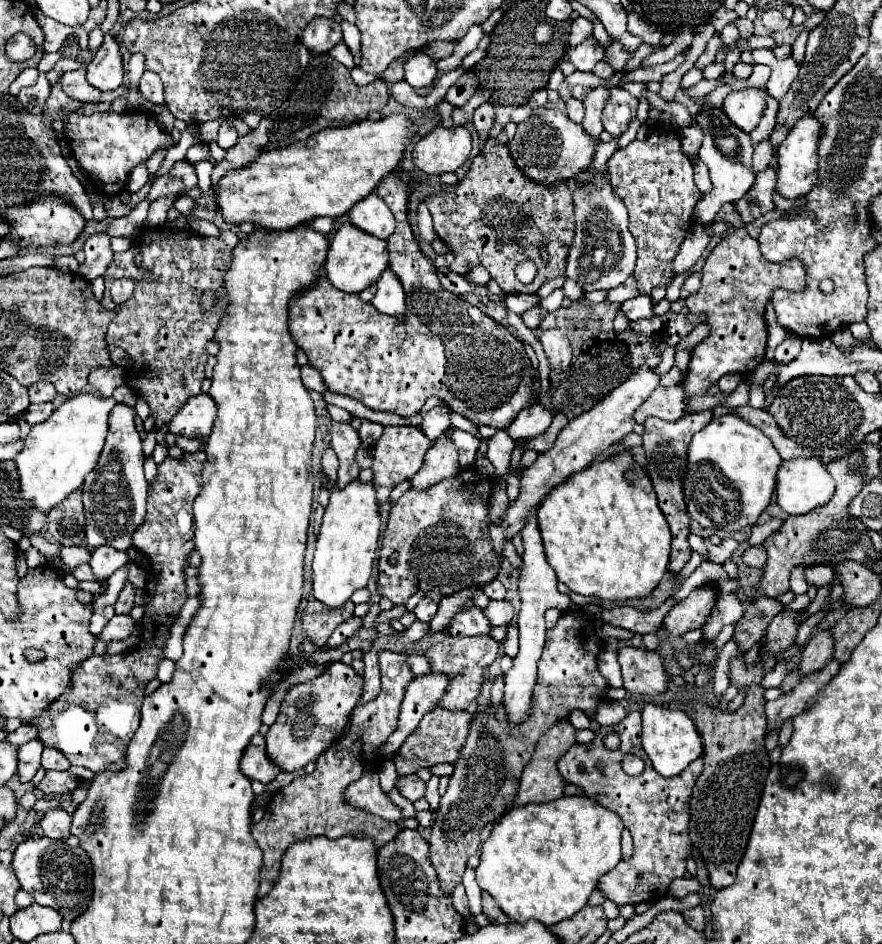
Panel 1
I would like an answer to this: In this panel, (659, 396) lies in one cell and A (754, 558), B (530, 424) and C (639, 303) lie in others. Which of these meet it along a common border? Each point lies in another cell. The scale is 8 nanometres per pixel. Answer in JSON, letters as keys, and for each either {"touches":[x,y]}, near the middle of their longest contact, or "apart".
{"A":"apart","B":"apart","C":"apart"}

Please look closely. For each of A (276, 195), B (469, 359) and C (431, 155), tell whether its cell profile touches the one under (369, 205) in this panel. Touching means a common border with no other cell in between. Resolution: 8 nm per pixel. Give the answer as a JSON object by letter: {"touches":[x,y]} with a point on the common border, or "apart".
{"A":{"touches":[360,200]},"B":{"touches":[390,210]},"C":"apart"}

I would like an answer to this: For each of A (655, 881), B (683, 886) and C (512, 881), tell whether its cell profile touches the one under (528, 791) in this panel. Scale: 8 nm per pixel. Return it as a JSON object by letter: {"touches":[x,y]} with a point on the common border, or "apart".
{"A":{"touches":[560,759]},"B":"apart","C":{"touches":[539,802]}}

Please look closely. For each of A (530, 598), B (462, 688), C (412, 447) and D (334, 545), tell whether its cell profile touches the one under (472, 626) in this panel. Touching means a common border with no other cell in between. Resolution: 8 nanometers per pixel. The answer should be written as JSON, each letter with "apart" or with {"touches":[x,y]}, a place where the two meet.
{"A":"apart","B":{"touches":[467,636]},"C":"apart","D":"apart"}

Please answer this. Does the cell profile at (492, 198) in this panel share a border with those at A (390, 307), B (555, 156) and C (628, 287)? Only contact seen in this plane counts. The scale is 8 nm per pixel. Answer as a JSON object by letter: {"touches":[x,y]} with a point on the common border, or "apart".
{"A":"apart","B":{"touches":[527,176]},"C":"apart"}

